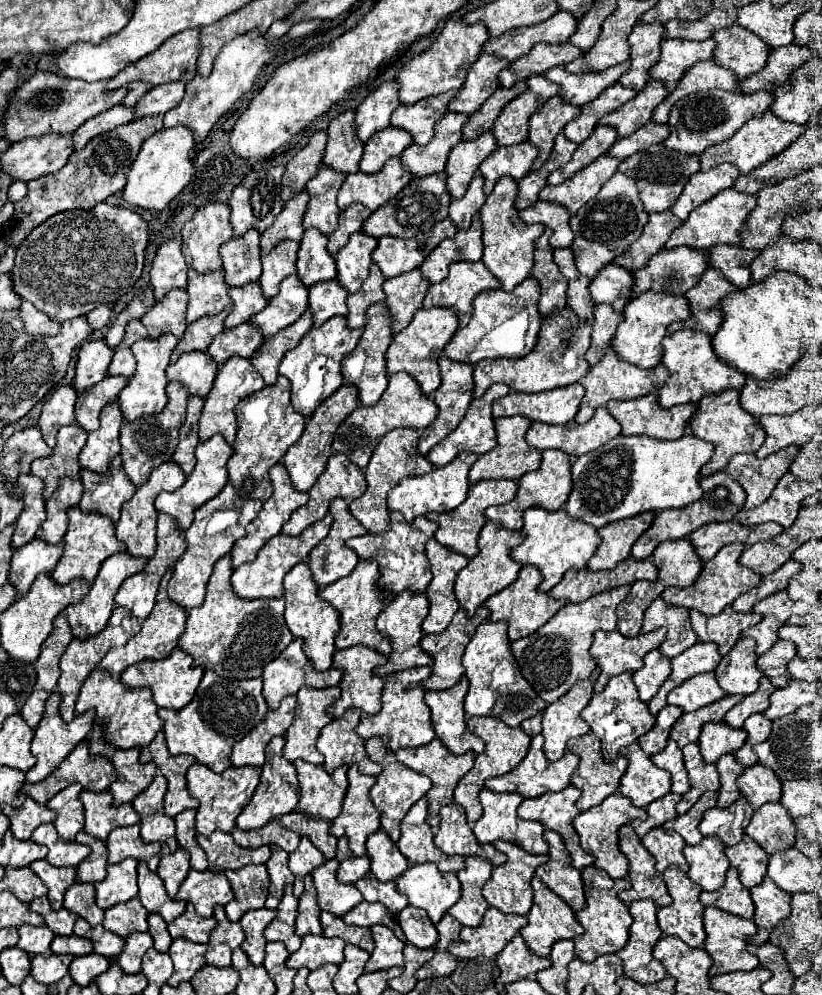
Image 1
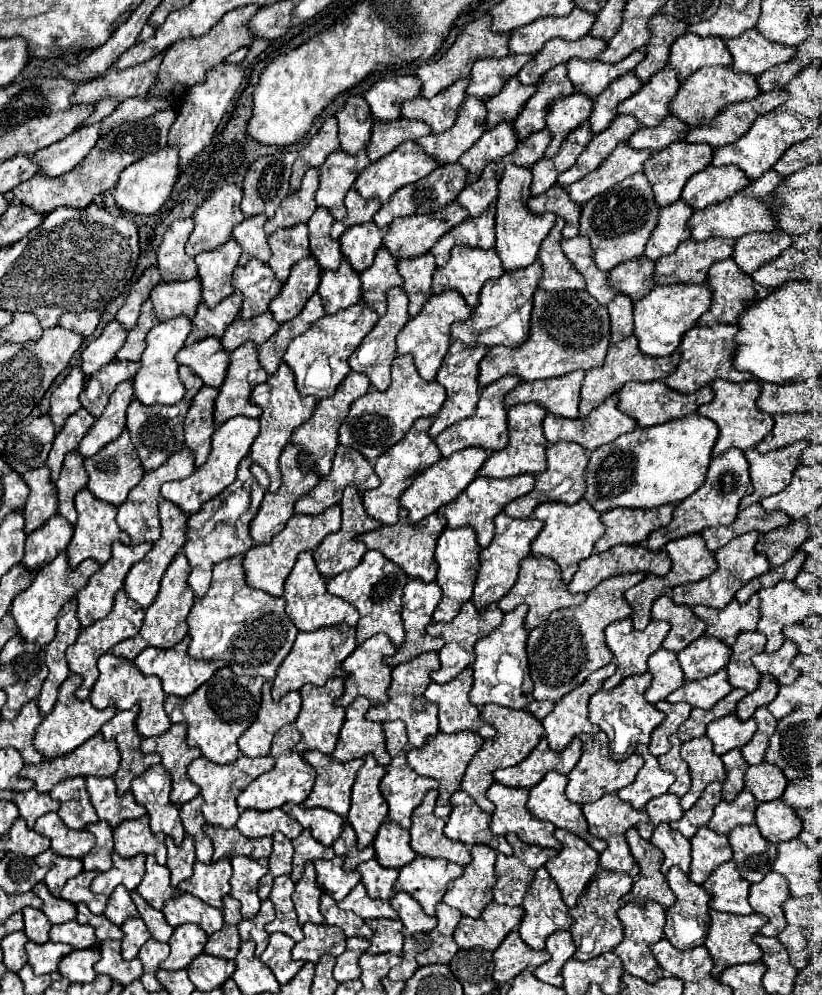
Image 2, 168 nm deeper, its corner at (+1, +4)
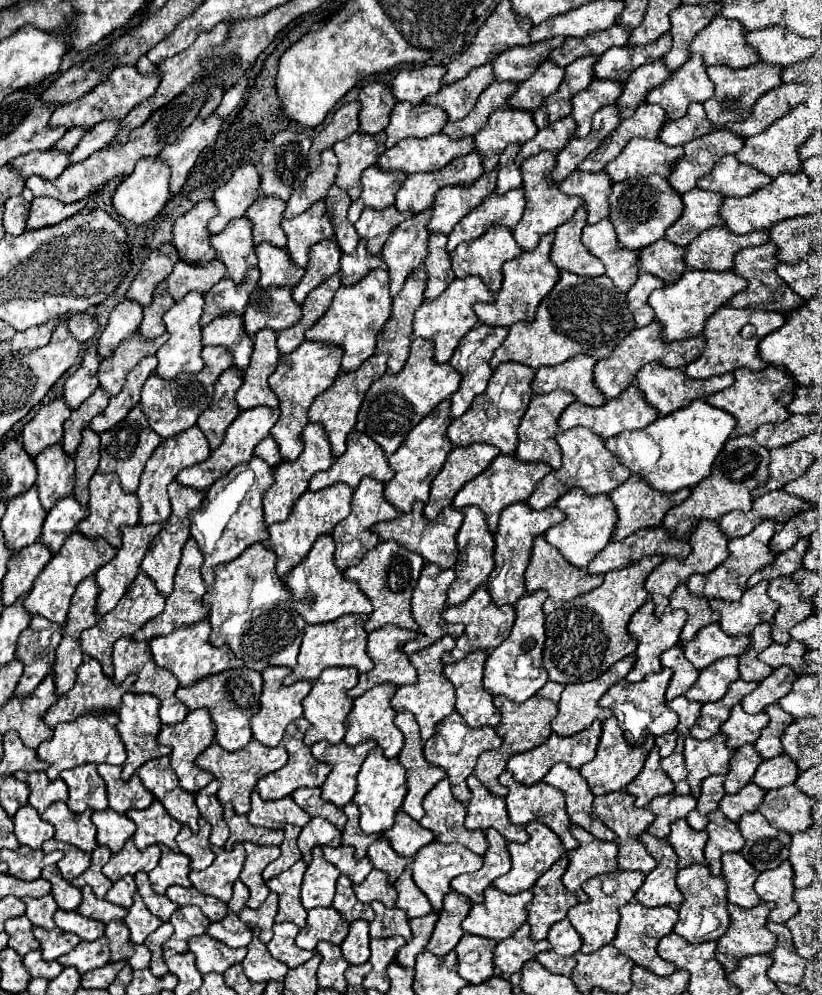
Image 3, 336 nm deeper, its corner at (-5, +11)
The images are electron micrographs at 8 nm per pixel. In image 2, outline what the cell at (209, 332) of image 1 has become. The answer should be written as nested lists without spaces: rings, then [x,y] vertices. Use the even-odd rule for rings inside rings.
[[[238,294],[228,296],[212,310],[206,308],[204,304],[198,304],[198,312],[192,318],[192,330],[190,330],[184,346],[196,344],[208,336],[220,338],[222,332],[226,330],[226,326],[230,326],[234,322],[234,318],[238,316],[240,306],[242,306],[242,296],[238,296]]]

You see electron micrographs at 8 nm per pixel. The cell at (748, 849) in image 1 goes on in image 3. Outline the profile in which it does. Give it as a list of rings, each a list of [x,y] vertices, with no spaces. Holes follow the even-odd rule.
[[[760,811],[742,815],[738,827],[746,841],[740,853],[754,869],[774,869],[788,859],[790,835],[774,829]]]

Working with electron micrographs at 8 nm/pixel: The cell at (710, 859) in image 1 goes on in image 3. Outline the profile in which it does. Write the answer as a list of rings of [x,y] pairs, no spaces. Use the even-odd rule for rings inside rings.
[[[720,809],[710,813],[710,823],[706,827],[708,843],[704,849],[704,857],[708,861],[708,869],[714,875],[722,873],[722,855],[728,851],[740,851],[744,847],[744,839],[738,831],[738,825],[730,821]]]

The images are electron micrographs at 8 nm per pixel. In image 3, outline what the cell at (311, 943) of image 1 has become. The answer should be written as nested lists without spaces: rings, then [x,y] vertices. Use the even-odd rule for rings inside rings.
[[[316,907],[308,911],[308,921],[296,937],[300,949],[316,949],[318,941],[342,943],[348,935],[348,923],[334,907]]]

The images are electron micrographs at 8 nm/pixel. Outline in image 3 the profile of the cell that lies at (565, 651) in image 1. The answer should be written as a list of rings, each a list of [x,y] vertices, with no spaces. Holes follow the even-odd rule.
[[[660,555],[644,557],[628,567],[606,573],[604,583],[564,607],[546,615],[546,645],[544,645],[544,669],[556,683],[584,683],[600,677],[616,661],[636,651],[636,639],[628,633],[630,617],[648,599],[644,589],[646,577],[662,563]]]

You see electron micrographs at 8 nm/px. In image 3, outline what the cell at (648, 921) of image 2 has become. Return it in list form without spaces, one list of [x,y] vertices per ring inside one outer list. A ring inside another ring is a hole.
[[[632,901],[624,907],[620,907],[620,923],[618,923],[618,933],[614,939],[614,947],[624,953],[626,957],[630,957],[636,965],[646,967],[648,971],[656,973],[656,975],[670,975],[676,971],[676,965],[672,965],[670,961],[664,961],[658,953],[658,941],[662,937],[666,937],[668,933],[672,933],[672,927],[678,921],[678,913],[672,907],[656,907],[656,909],[648,909],[644,905],[640,905],[638,901]]]

